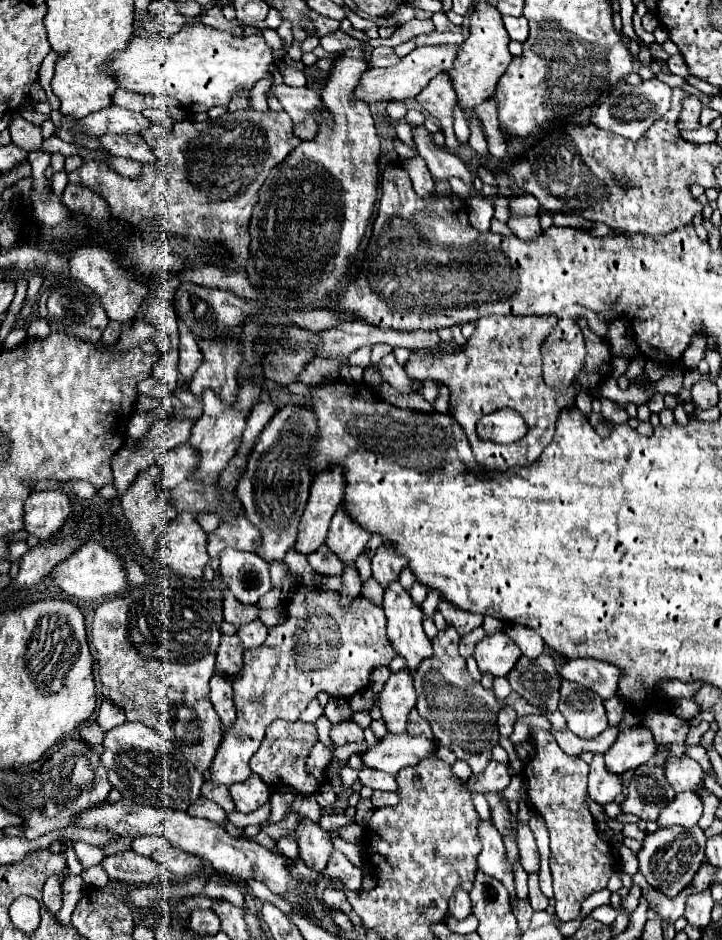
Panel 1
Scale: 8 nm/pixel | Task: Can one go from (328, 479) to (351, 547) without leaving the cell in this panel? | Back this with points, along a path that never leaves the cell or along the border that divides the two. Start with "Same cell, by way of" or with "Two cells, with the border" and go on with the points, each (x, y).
Two cells, with the border (325, 543), (331, 525), (331, 520), (333, 519), (335, 512), (337, 512), (337, 510), (341, 506), (343, 506)

